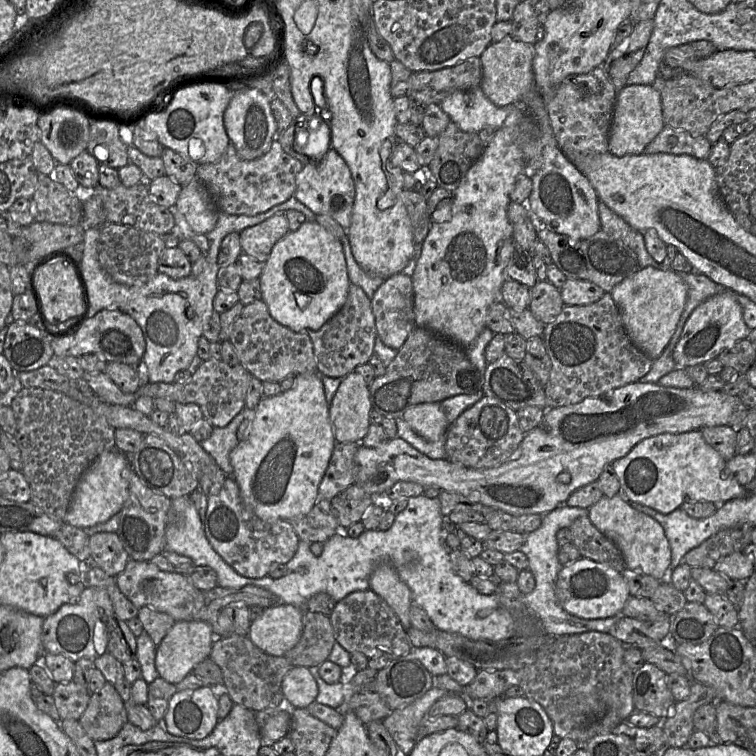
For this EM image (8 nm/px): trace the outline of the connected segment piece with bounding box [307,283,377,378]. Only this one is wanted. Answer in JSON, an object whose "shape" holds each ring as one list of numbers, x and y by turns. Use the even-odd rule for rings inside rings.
{"shape":[[350,284,345,304,319,330,307,331,313,344,313,352,320,376,344,378,356,367,368,363,374,354,377,338,375,317,371,299,357,285]]}

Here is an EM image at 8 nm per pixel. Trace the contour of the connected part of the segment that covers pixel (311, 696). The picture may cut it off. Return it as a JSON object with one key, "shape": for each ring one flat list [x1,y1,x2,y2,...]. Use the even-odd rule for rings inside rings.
{"shape":[[293,666,285,675,280,688,280,693,291,709,307,708,315,702,318,691,310,669,302,666]]}

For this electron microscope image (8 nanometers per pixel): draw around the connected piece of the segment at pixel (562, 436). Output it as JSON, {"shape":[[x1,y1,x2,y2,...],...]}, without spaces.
{"shape":[[633,382,609,390,600,396,583,399,577,404,548,408,537,427,525,434,519,448,503,464,486,469,474,469,448,459,431,459,400,437,389,439,382,446,359,445,355,454,356,484,372,496,379,496,399,481,409,481,423,487,436,487,461,494,474,502,503,511,513,516,544,515,564,505,575,490,598,480,604,467,625,457,640,441,663,433,684,433,705,427,728,425,738,432,744,424,749,408,738,396,722,391,704,391,691,388,664,387,658,383]]}

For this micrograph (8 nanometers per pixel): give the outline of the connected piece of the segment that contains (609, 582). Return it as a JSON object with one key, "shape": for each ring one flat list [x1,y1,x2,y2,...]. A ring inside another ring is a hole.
{"shape":[[580,557,562,567,556,581,561,606,570,614,584,619,600,619,621,615,630,594,622,573,589,558]]}

